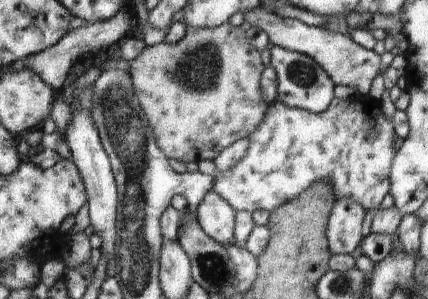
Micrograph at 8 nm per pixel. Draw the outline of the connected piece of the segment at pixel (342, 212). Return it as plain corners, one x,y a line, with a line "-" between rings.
340,198
330,226
332,255
352,255
360,242
360,224
364,218
364,206
352,198

